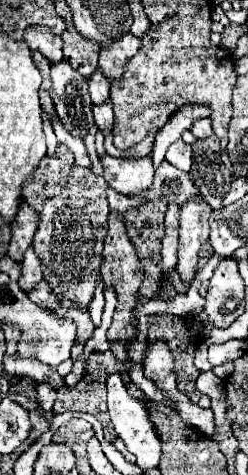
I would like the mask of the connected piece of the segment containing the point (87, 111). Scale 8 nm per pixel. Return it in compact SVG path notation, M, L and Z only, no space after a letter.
M67 61L51 65L51 79L51 99L61 123L71 135L83 139L93 125L87 79Z

